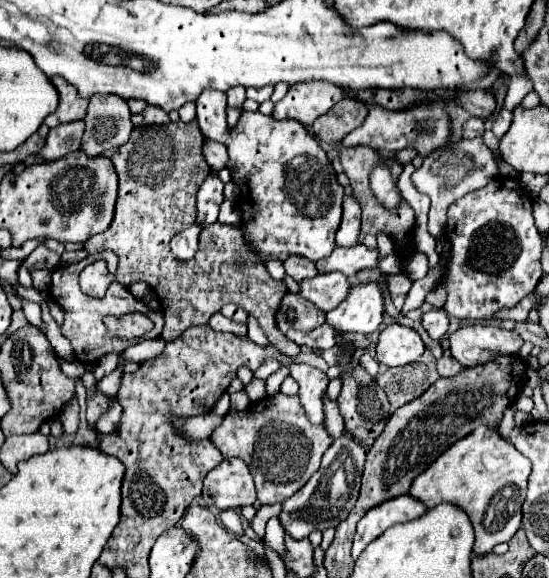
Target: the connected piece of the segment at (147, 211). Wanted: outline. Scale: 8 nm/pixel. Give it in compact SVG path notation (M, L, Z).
M197 121L193 123L169 123L159 127L135 127L129 143L119 147L113 155L113 165L119 175L119 199L115 207L115 219L105 233L93 235L85 249L89 253L113 251L119 257L117 275L119 283L145 281L155 289L165 313L163 339L177 339L187 327L209 323L211 315L223 305L235 303L253 315L267 339L287 357L301 353L299 345L289 341L275 325L275 313L283 295L285 283L277 283L259 263L257 255L245 247L239 227L213 223L199 235L199 249L195 259L179 261L171 255L169 241L173 235L195 223L195 195L199 185L211 173L201 155L203 135Z

